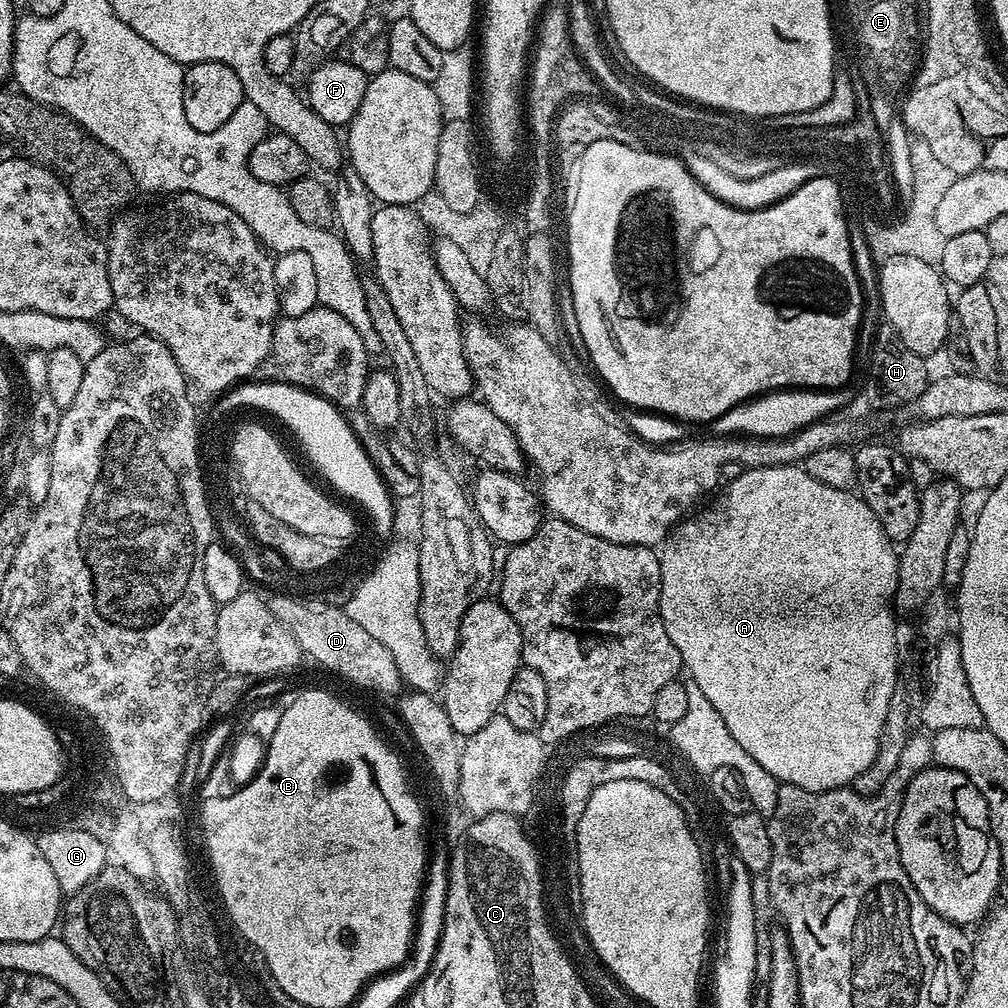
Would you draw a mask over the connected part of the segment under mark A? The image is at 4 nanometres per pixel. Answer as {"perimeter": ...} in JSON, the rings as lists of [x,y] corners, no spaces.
{"perimeter":[[[787,464],[786,466],[746,468],[744,474],[739,475],[734,481],[725,483],[723,490],[724,493],[709,508],[701,507],[699,511],[692,514],[697,514],[697,516],[689,515],[687,518],[681,519],[662,545],[662,551],[659,553],[660,617],[666,626],[666,634],[670,634],[670,642],[674,642],[674,646],[678,646],[683,671],[692,675],[689,676],[691,683],[696,684],[698,690],[702,690],[702,694],[706,694],[706,698],[710,698],[714,710],[718,710],[718,714],[722,714],[722,722],[726,722],[726,730],[730,730],[730,734],[734,734],[738,746],[742,746],[742,750],[746,750],[746,754],[750,754],[750,758],[754,758],[754,762],[758,762],[758,766],[762,766],[762,770],[770,770],[770,774],[774,774],[774,778],[781,784],[793,784],[802,790],[810,790],[811,792],[825,792],[851,785],[856,782],[852,780],[858,779],[875,762],[876,755],[880,752],[880,735],[883,734],[884,723],[888,720],[888,707],[891,704],[893,707],[894,697],[898,692],[896,686],[896,638],[898,635],[896,619],[898,616],[894,611],[896,587],[898,586],[898,566],[900,565],[897,549],[892,541],[886,538],[884,527],[878,522],[874,510],[870,510],[870,506],[866,506],[866,502],[860,499],[855,491],[843,492],[842,490],[834,490],[834,486],[822,486],[822,482],[818,482],[818,478],[810,478],[810,474],[806,474],[803,467]]]}

